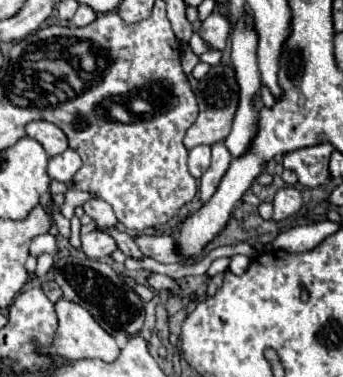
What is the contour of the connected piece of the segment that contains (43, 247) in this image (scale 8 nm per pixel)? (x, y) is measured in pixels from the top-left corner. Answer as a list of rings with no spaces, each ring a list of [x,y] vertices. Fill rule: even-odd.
[[[43,234],[43,236],[37,236],[33,242],[31,242],[31,256],[41,256],[41,254],[51,254],[55,256],[59,252],[57,248],[57,242],[51,234]]]

